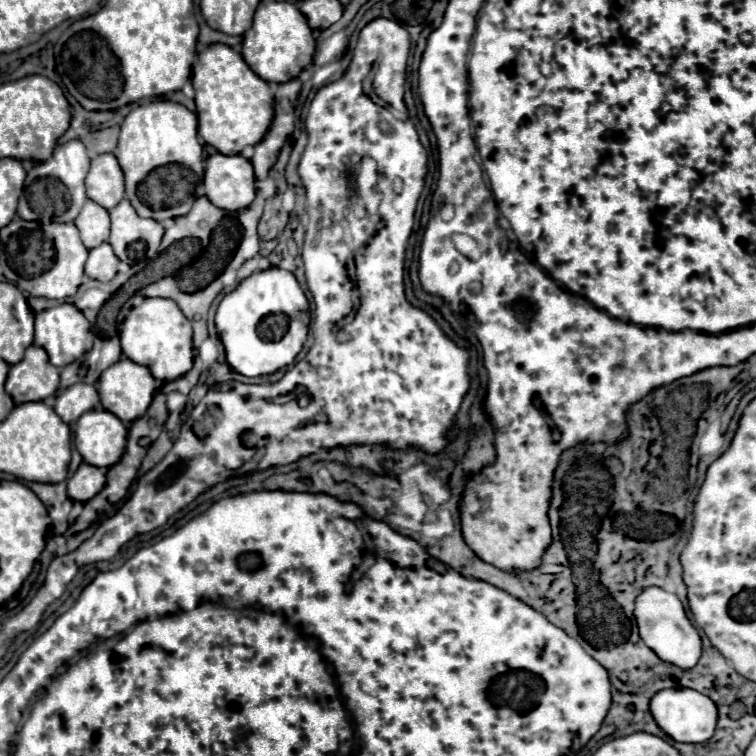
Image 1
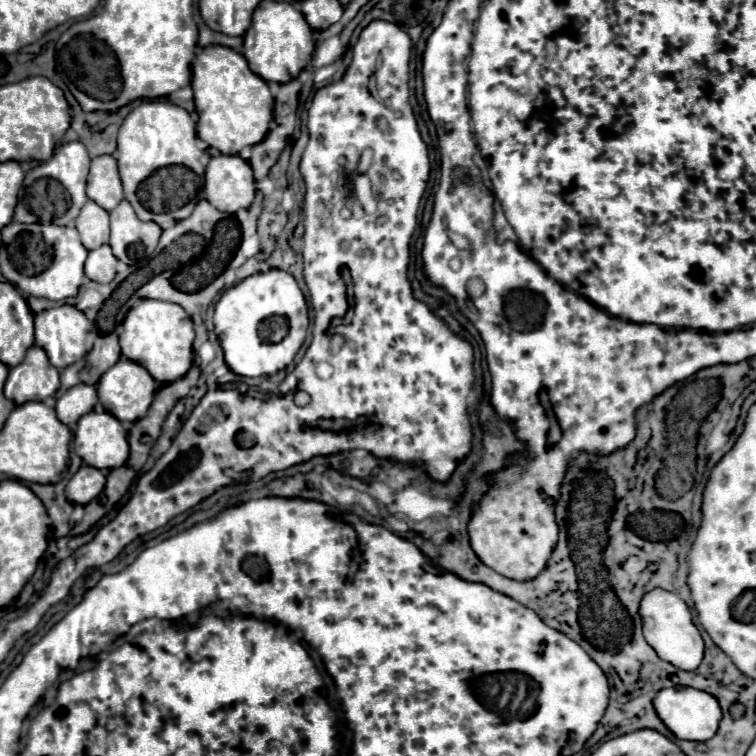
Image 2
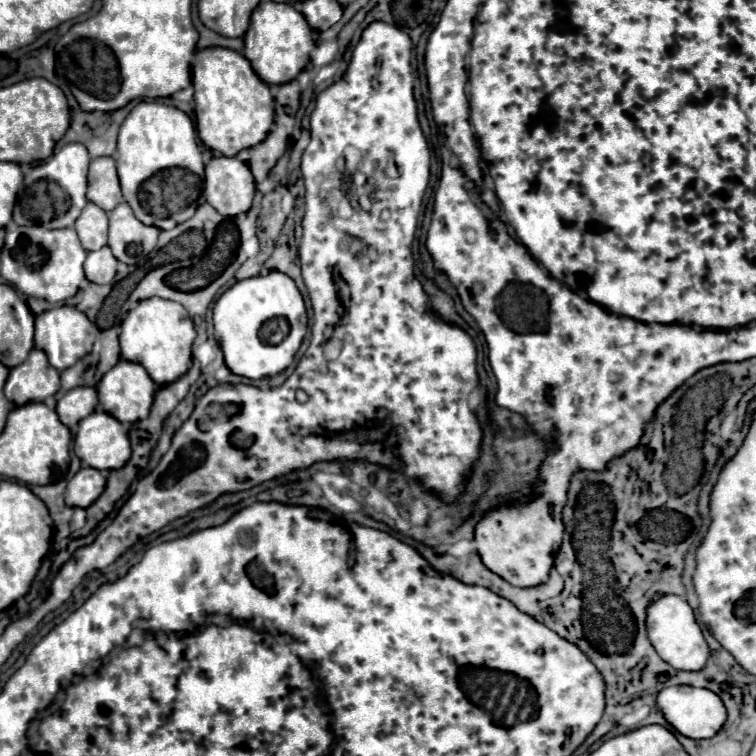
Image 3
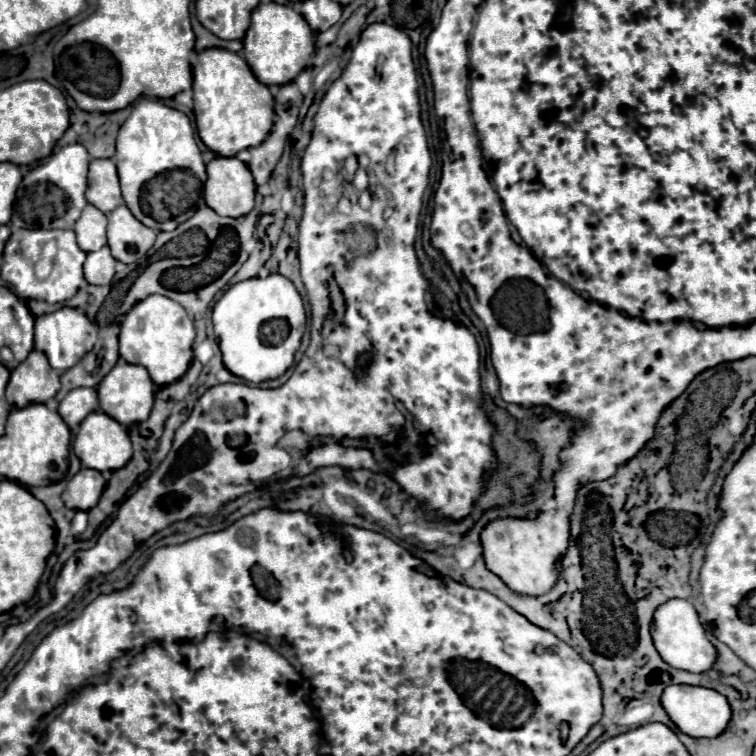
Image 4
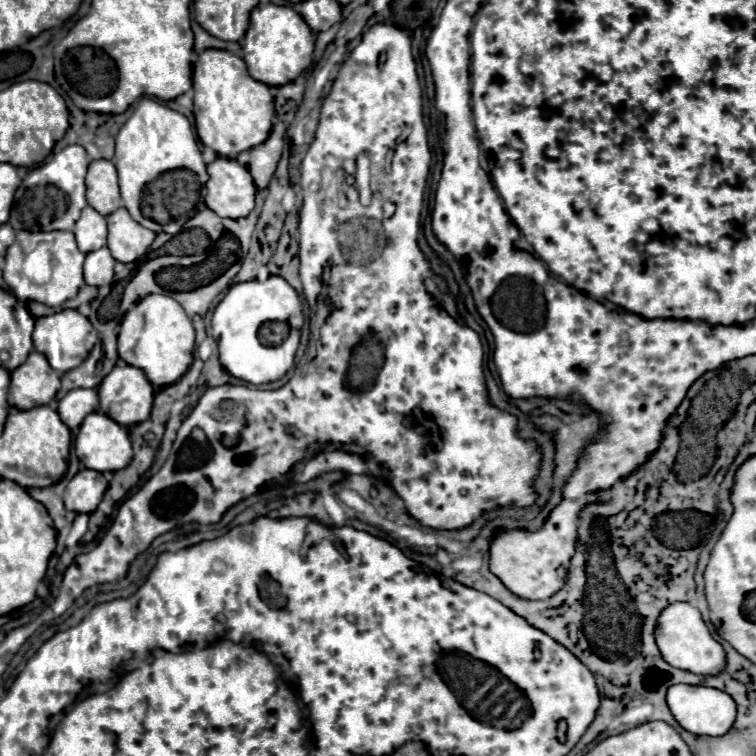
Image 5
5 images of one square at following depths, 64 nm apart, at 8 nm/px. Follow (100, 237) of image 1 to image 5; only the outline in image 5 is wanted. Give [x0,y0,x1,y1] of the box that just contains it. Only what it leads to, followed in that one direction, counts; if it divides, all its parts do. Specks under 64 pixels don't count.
[74,206,106,254]

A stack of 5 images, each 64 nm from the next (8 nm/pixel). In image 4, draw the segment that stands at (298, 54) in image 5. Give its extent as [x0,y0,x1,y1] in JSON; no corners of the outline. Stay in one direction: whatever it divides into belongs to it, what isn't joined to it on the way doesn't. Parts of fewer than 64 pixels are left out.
[244,4,314,84]

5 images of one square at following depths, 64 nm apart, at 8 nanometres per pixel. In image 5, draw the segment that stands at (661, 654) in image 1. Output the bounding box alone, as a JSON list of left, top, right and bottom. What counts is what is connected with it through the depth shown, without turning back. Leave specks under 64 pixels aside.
[656,602,726,676]

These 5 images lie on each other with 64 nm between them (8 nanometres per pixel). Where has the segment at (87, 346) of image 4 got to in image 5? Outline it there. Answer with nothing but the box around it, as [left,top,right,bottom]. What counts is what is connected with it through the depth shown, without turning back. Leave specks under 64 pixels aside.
[32,310,98,372]

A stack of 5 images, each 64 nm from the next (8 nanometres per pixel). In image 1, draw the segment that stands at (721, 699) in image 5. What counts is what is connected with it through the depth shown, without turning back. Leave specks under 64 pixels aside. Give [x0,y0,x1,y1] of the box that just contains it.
[650,688,718,744]

